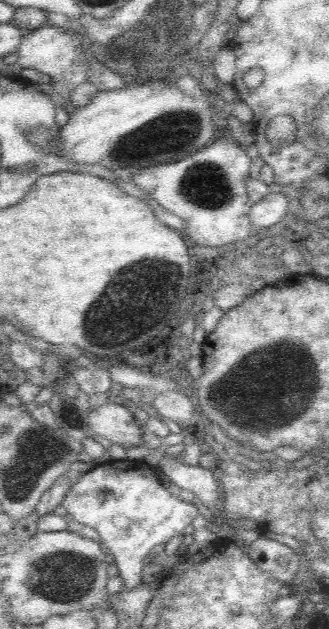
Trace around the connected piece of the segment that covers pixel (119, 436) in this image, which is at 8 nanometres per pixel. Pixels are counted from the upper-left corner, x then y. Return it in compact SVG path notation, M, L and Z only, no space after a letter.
M111 400L91 408L87 420L93 437L122 451L136 447L143 440L140 416L133 416L124 405L112 403Z

